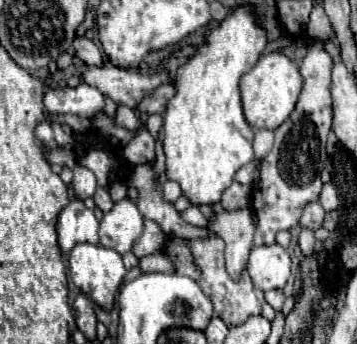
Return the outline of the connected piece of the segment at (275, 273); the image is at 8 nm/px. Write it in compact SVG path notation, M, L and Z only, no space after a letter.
M279 243L253 247L249 255L249 275L253 283L263 289L277 289L285 287L289 275L291 275L291 257L287 249L283 249Z

